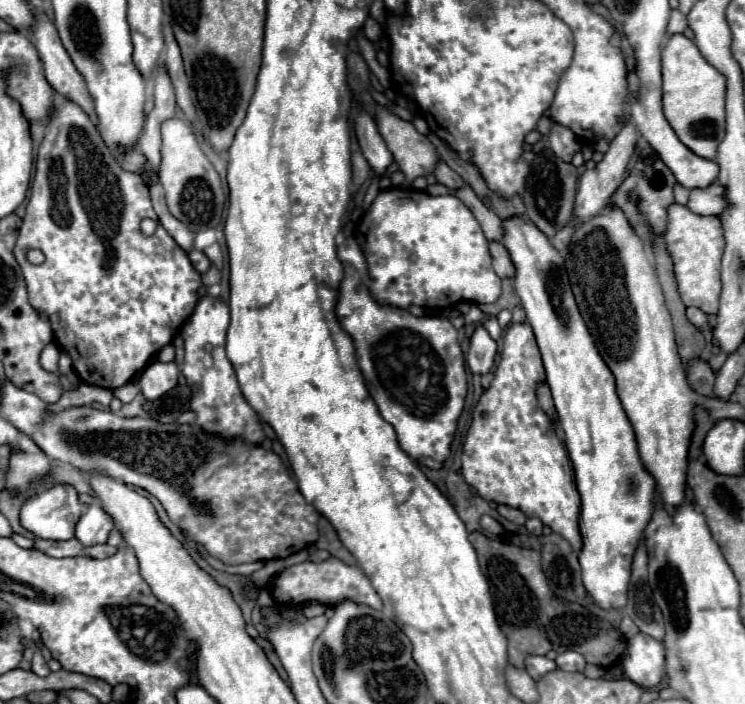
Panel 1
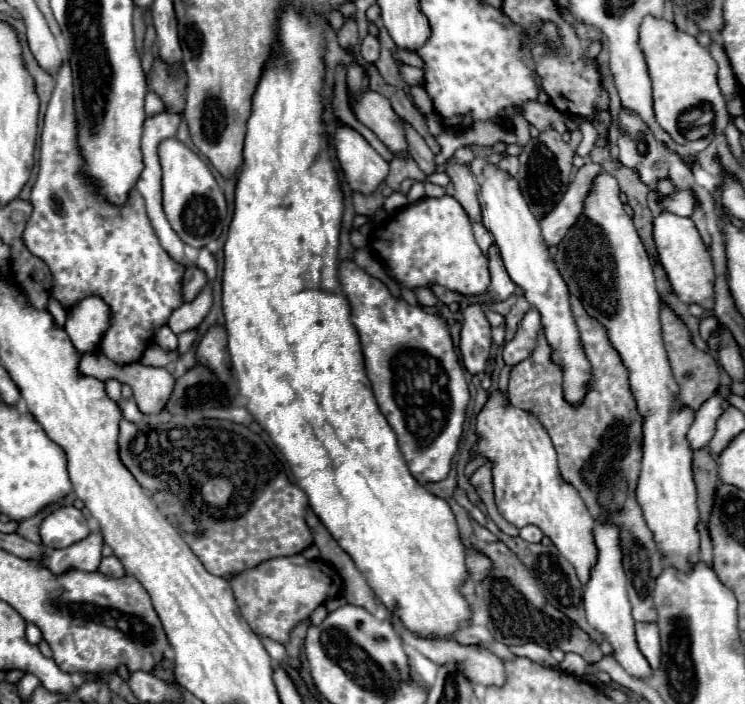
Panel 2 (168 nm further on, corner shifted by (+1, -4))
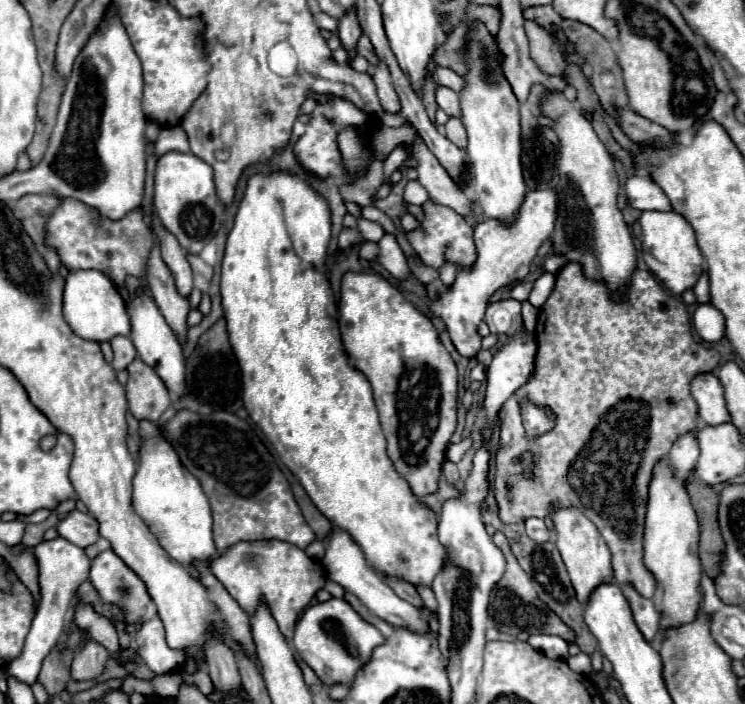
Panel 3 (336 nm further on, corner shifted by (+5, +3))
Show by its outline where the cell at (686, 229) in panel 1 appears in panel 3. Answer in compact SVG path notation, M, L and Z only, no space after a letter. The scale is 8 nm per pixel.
M643 211L639 217L643 229L643 257L649 269L659 277L659 281L675 295L681 295L687 289L693 289L699 275L703 273L703 257L697 249L697 239L693 227L679 213L665 211Z

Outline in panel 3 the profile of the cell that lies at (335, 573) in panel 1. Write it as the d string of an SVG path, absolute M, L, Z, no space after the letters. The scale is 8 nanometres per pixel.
M241 541L209 565L211 573L223 583L229 595L251 617L259 605L265 605L279 625L285 641L291 643L299 615L319 589L325 587L327 573L321 561L305 555L303 549L285 541Z

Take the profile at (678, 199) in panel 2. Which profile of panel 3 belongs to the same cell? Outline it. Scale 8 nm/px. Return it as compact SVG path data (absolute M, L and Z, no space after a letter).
M639 175L629 177L625 183L625 195L629 203L641 211L647 211L647 209L671 211L673 209L669 205L669 197L665 197L665 191L659 185L653 185L651 177L639 177Z

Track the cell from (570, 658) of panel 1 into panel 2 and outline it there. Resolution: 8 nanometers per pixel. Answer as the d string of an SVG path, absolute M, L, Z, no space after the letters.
M565 654L565 660L559 664L561 670L573 674L573 676L585 676L585 670L587 670L587 662L579 656L579 654Z

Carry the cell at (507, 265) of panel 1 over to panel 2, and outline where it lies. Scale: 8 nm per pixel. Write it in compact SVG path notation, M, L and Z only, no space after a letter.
M471 220L471 226L473 226L473 234L475 234L475 240L477 240L477 244L479 244L479 248L487 254L487 250L489 250L489 246L493 244L493 234L481 224L481 222L475 222L475 220Z

